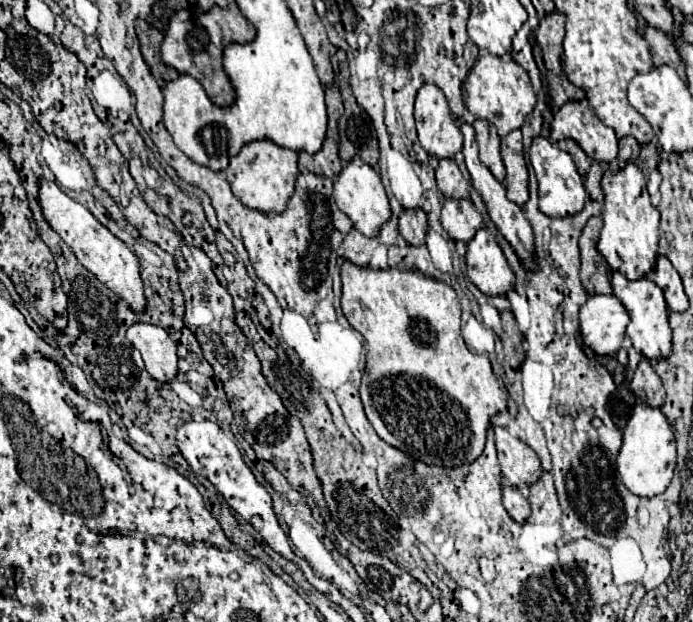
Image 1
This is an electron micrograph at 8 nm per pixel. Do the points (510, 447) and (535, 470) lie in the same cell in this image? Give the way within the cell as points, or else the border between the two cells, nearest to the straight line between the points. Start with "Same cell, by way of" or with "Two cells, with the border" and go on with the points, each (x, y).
Same cell, by way of (520, 464)

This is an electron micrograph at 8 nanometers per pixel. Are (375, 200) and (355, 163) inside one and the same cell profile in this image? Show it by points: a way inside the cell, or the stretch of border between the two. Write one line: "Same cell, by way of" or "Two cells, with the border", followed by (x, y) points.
Same cell, by way of (358, 173)

